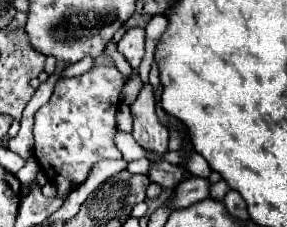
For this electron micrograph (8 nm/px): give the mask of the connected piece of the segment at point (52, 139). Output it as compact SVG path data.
M99 56L89 72L79 78L61 78L51 100L35 112L33 156L57 188L59 198L67 198L75 186L87 180L91 166L103 158L121 158L115 146L115 112L125 80L109 56Z

